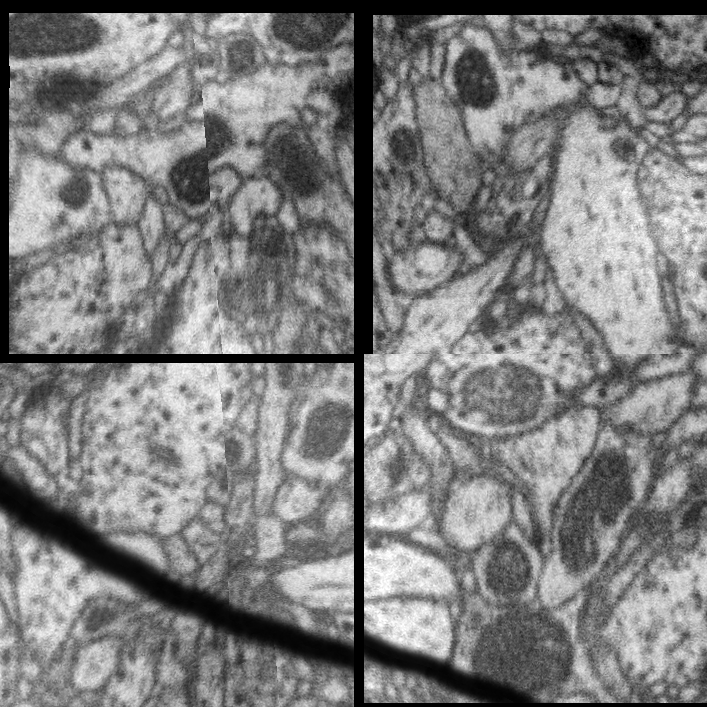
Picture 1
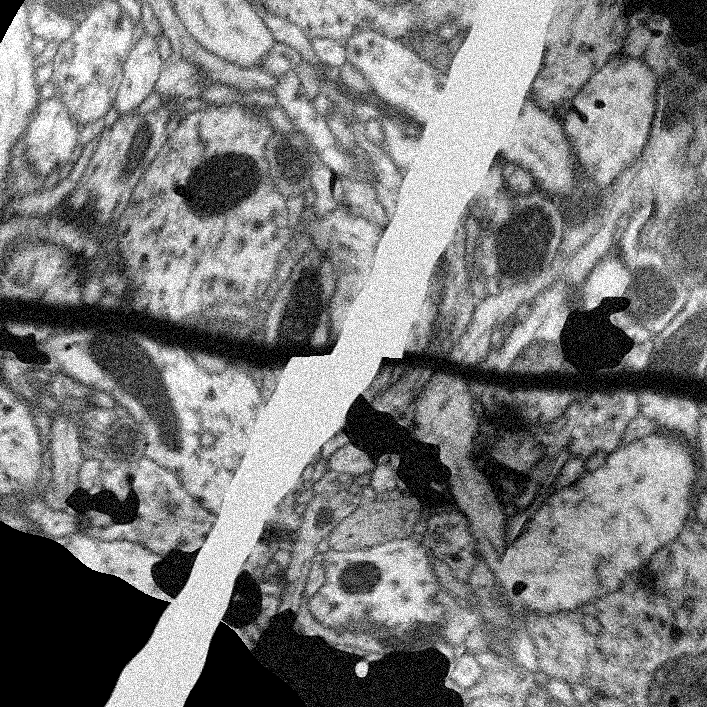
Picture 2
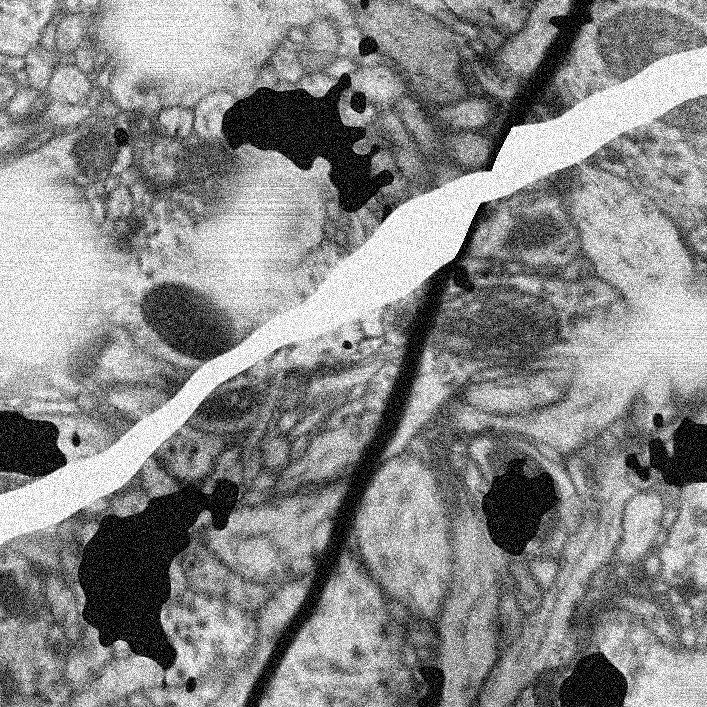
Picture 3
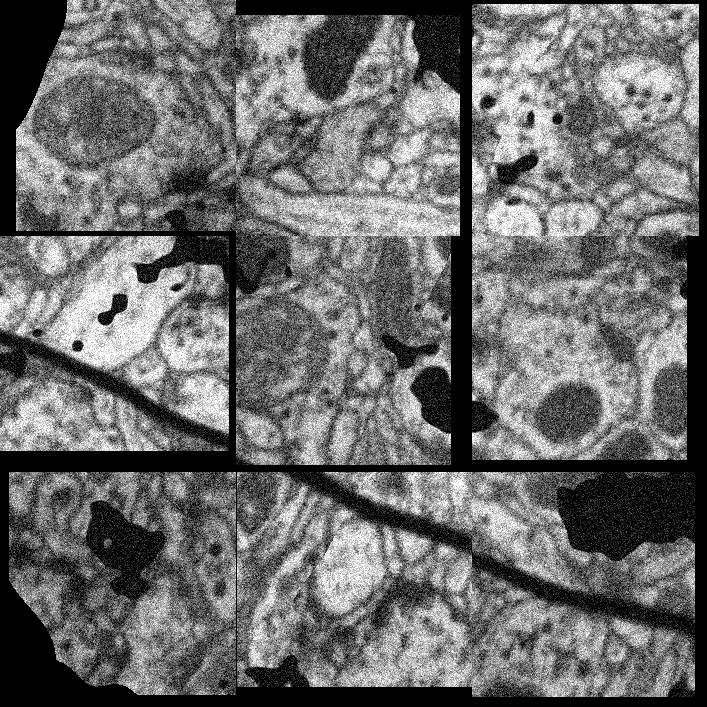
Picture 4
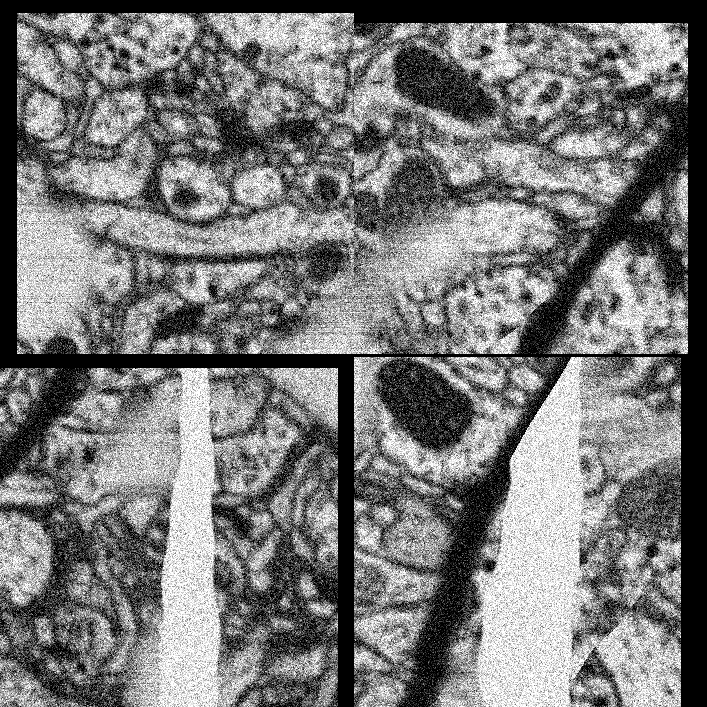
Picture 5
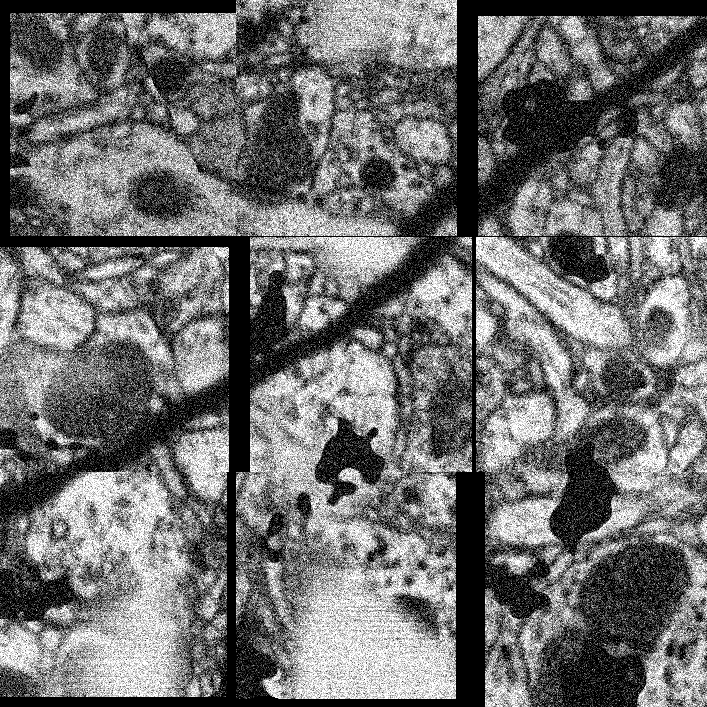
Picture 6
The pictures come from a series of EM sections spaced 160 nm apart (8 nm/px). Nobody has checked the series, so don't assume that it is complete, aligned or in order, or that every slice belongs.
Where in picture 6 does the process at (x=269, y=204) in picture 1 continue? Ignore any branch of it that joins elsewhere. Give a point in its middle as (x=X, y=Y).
(x=428, y=141)

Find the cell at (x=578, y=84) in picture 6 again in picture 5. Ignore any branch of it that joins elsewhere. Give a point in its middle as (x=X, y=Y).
(x=102, y=180)

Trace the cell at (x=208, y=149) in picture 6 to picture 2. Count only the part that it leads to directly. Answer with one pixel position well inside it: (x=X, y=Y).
(x=370, y=525)

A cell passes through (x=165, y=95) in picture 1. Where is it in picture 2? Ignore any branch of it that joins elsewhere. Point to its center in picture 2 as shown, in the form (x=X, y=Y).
(x=67, y=457)

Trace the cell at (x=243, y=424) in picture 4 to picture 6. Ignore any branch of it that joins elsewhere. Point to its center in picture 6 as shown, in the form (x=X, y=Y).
(x=198, y=357)

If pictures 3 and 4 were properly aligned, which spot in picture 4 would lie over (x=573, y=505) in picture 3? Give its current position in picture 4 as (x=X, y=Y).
(x=231, y=484)

